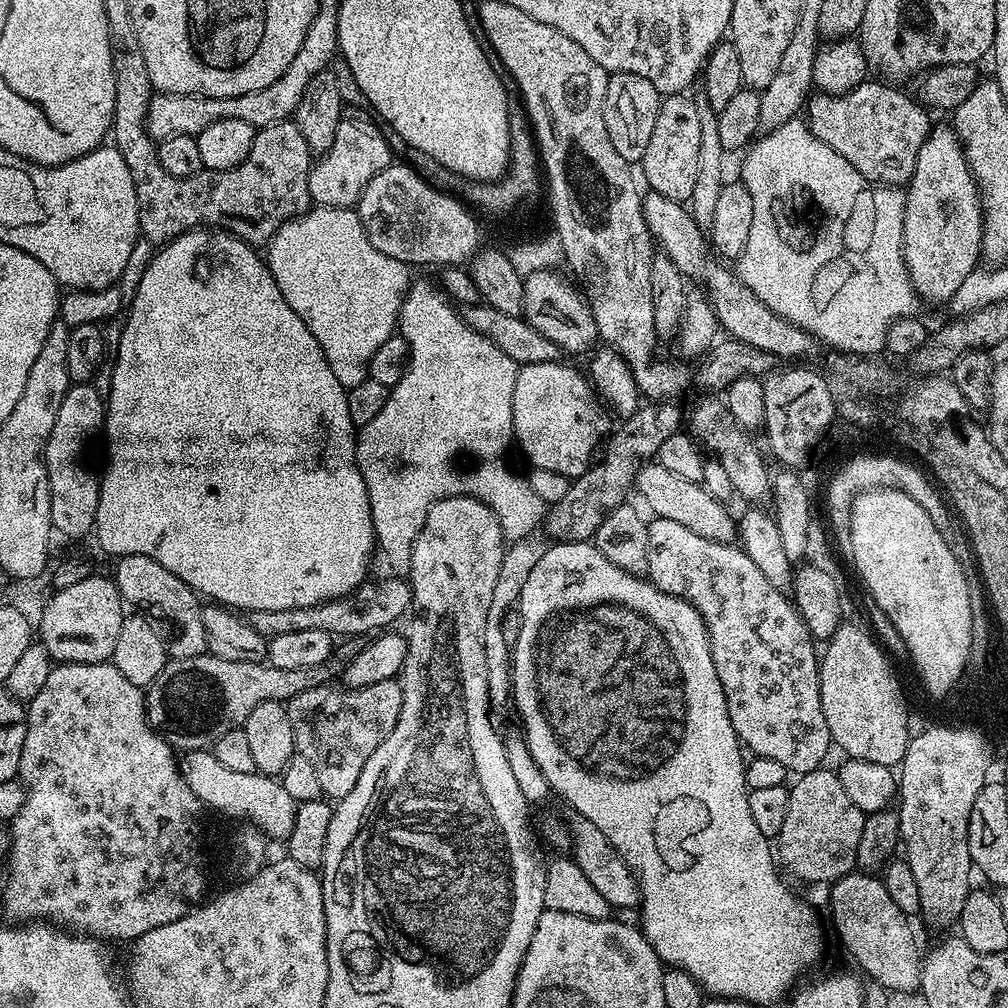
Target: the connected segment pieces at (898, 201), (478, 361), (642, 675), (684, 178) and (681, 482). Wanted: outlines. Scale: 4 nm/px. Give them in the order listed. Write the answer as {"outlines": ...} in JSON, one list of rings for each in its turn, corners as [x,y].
{"outlines":[[[[797,118],[778,126],[772,132],[764,132],[759,138],[752,141],[750,147],[743,153],[744,161],[740,164],[739,179],[750,190],[750,198],[754,198],[754,222],[750,222],[750,238],[738,257],[738,275],[747,288],[766,304],[774,314],[794,322],[800,328],[805,328],[811,336],[816,337],[821,345],[837,348],[840,352],[852,352],[856,358],[872,358],[875,352],[884,352],[888,328],[896,320],[911,317],[918,305],[918,297],[910,274],[906,270],[904,261],[904,192],[899,187],[886,184],[874,184],[867,180],[862,173],[854,170],[838,150],[830,150],[826,142],[818,142],[814,134],[808,129],[803,119]]],[[[413,283],[411,285],[410,291],[405,296],[400,307],[400,318],[398,321],[399,335],[403,336],[405,342],[408,343],[410,353],[408,366],[404,370],[403,378],[390,389],[386,406],[382,406],[382,411],[365,428],[359,429],[356,438],[356,464],[359,466],[362,478],[366,482],[366,494],[370,502],[374,540],[378,545],[379,551],[380,548],[384,551],[384,556],[388,559],[389,566],[392,567],[389,569],[401,578],[407,577],[410,570],[412,547],[416,541],[416,536],[422,530],[424,519],[430,510],[430,506],[434,506],[434,502],[438,502],[442,498],[446,498],[447,496],[473,496],[475,500],[481,500],[483,504],[490,506],[490,510],[494,510],[494,514],[504,531],[504,539],[508,542],[515,542],[521,540],[523,536],[533,535],[541,527],[546,515],[546,506],[542,502],[542,498],[538,498],[538,494],[534,494],[534,490],[530,490],[528,481],[523,475],[515,476],[504,465],[503,460],[504,447],[510,442],[512,444],[514,440],[512,399],[514,398],[518,366],[508,355],[502,354],[502,350],[498,350],[498,346],[494,346],[494,342],[490,342],[490,338],[486,338],[483,332],[474,330],[469,326],[464,320],[463,315],[457,309],[455,312],[452,309],[455,307],[439,291],[436,292],[432,292],[432,288],[428,284]]],[[[556,542],[545,550],[542,554],[542,558],[538,558],[538,566],[534,566],[534,570],[530,570],[530,578],[526,578],[526,586],[522,586],[522,594],[518,601],[518,615],[520,618],[518,638],[515,644],[511,645],[510,648],[512,654],[511,703],[514,705],[514,708],[516,704],[516,712],[520,715],[521,722],[524,723],[522,735],[526,746],[530,750],[530,758],[534,758],[538,770],[542,770],[542,774],[546,778],[549,789],[551,789],[555,795],[557,792],[557,794],[572,807],[571,811],[575,813],[575,815],[586,818],[590,822],[594,822],[594,826],[598,826],[598,830],[602,830],[602,834],[606,834],[606,838],[618,850],[618,854],[622,854],[622,858],[630,866],[630,870],[636,873],[636,879],[640,882],[640,903],[638,905],[638,911],[640,913],[639,927],[642,929],[645,938],[650,942],[650,946],[654,946],[654,950],[658,954],[660,961],[667,965],[668,968],[681,968],[683,972],[693,976],[709,997],[723,998],[725,1000],[745,1000],[746,1002],[750,1002],[753,1006],[776,1003],[776,1005],[779,1005],[781,1001],[789,995],[793,985],[801,979],[799,976],[802,975],[811,964],[819,962],[820,955],[824,952],[824,944],[820,941],[824,936],[824,932],[819,928],[820,920],[816,917],[815,910],[812,909],[802,897],[795,896],[795,894],[784,885],[783,878],[776,873],[778,864],[774,859],[773,845],[772,848],[768,845],[771,844],[769,837],[764,836],[762,830],[758,830],[758,826],[755,824],[754,818],[750,814],[750,802],[748,801],[749,789],[747,782],[744,780],[746,756],[742,751],[742,745],[736,736],[734,726],[730,722],[730,710],[726,710],[726,694],[722,690],[722,682],[718,682],[718,670],[714,670],[714,658],[710,654],[708,631],[704,625],[702,614],[698,614],[698,610],[690,602],[686,602],[682,598],[671,596],[662,590],[658,590],[652,585],[651,580],[631,576],[622,570],[618,570],[618,566],[614,566],[614,562],[610,562],[610,558],[606,558],[597,550],[595,543]]],[[[668,94],[661,99],[658,122],[650,134],[650,146],[642,161],[648,188],[658,195],[681,202],[692,199],[694,182],[698,178],[698,146],[702,146],[702,122],[698,122],[695,99],[688,94]]],[[[645,462],[637,470],[635,491],[640,491],[644,499],[643,507],[652,511],[653,517],[670,518],[670,522],[679,522],[694,530],[694,534],[702,534],[702,538],[717,540],[723,544],[731,544],[738,536],[738,520],[727,512],[726,504],[707,492],[702,483],[690,482],[690,478],[682,478],[668,470],[659,462]]]]}

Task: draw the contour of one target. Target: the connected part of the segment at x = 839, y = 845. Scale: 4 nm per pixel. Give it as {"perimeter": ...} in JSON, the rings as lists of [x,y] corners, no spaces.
{"perimeter":[[[828,766],[797,775],[795,780],[796,785],[788,788],[790,807],[778,837],[778,860],[798,879],[828,886],[857,867],[858,842],[866,813],[850,802],[839,775]]]}

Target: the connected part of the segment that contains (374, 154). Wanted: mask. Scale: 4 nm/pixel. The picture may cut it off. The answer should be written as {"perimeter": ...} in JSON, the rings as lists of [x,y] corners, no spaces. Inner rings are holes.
{"perimeter":[[[340,121],[334,142],[330,148],[313,163],[308,171],[308,185],[313,205],[322,208],[355,209],[360,203],[360,195],[372,178],[378,178],[382,170],[393,163],[392,147],[386,142],[384,132],[376,129],[369,121]]]}

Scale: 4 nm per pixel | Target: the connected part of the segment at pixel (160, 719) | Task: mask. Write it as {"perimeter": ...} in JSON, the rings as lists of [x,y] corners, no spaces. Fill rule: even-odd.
{"perimeter":[[[338,648],[318,666],[302,670],[282,670],[266,662],[229,662],[211,654],[169,659],[158,678],[146,690],[148,722],[173,749],[203,751],[227,731],[241,727],[259,703],[285,703],[304,690],[337,681],[343,677],[352,657],[350,652]]]}

